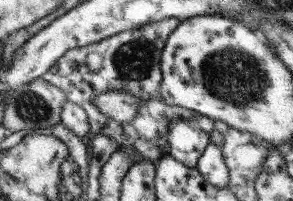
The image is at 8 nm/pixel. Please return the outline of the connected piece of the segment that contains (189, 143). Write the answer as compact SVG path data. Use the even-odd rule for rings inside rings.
M185 118L171 122L167 140L170 144L170 153L175 156L175 159L185 162L191 168L198 167L201 156L212 142L210 134L197 129Z

